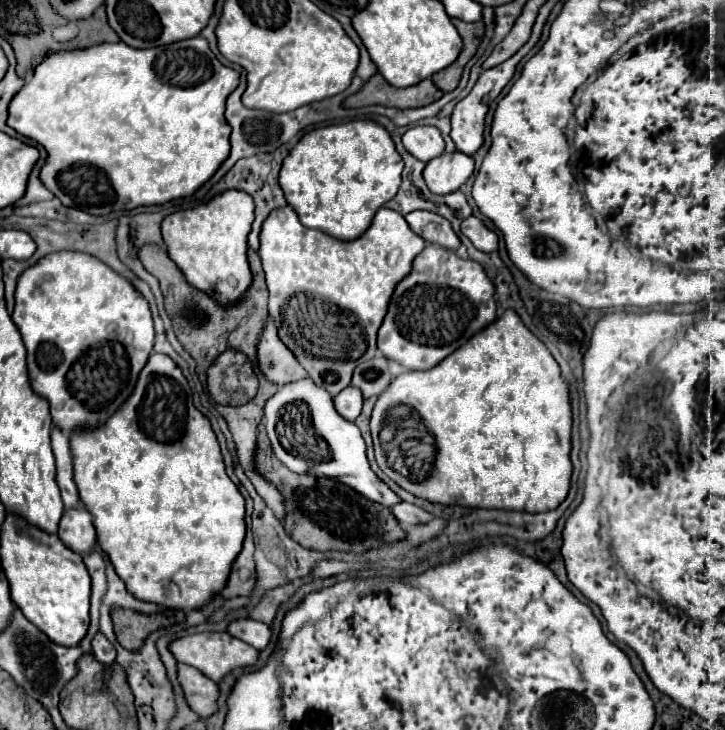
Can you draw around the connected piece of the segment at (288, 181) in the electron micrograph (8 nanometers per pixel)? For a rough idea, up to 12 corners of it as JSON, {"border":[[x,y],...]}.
{"border":[[379,123],[309,131],[279,185],[305,227],[353,241],[397,195]]}

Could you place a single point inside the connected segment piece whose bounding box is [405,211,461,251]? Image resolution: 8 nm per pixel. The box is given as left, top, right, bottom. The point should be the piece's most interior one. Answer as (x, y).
(432, 227)

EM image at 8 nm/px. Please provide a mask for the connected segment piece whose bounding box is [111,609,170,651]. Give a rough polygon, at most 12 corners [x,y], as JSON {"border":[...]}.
{"border":[[115,609],[117,641],[141,649],[151,631],[170,624],[167,614]]}

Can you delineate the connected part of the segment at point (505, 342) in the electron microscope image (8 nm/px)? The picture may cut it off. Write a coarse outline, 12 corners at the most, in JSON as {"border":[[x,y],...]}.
{"border":[[505,311],[379,395],[379,469],[419,499],[545,513],[571,395]]}

